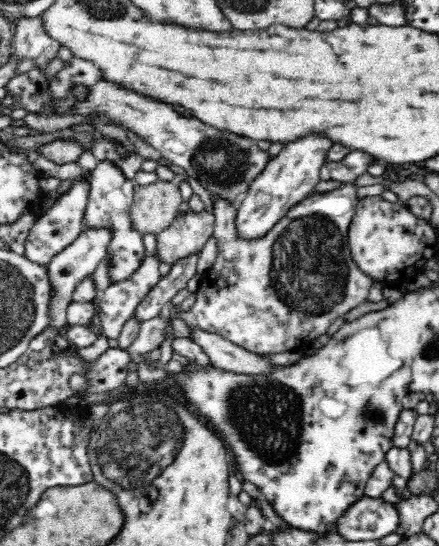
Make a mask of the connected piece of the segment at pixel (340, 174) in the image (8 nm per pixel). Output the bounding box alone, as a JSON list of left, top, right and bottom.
[320,151,381,182]

